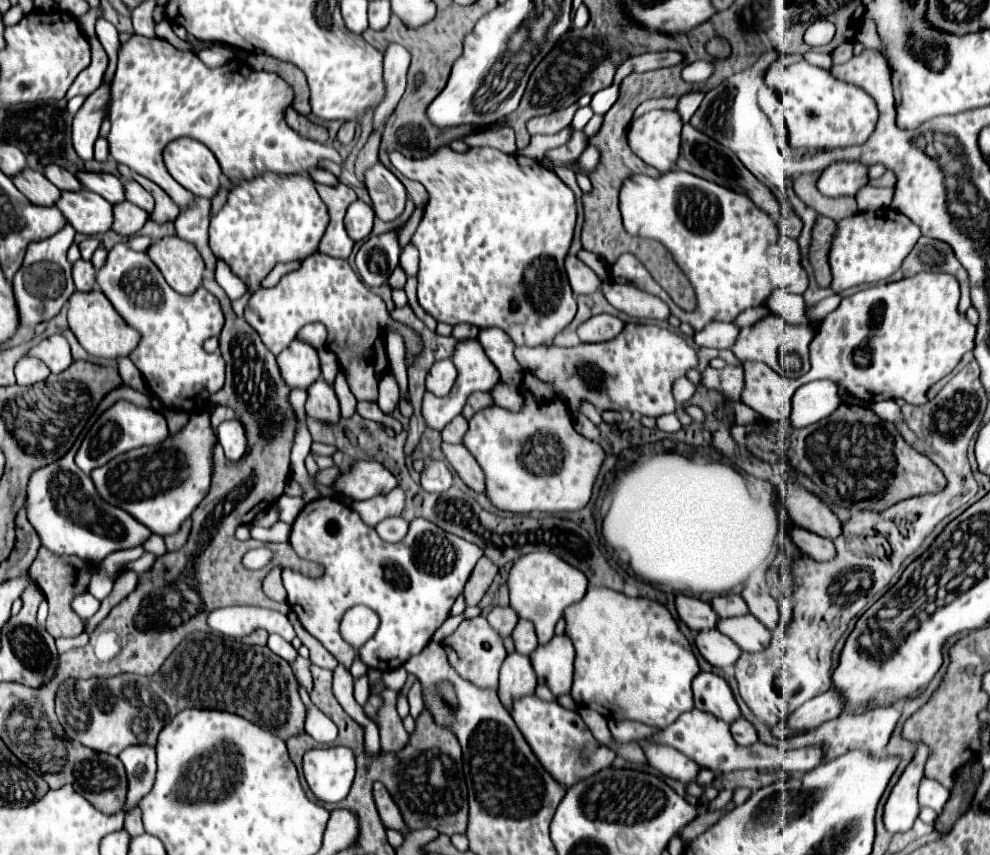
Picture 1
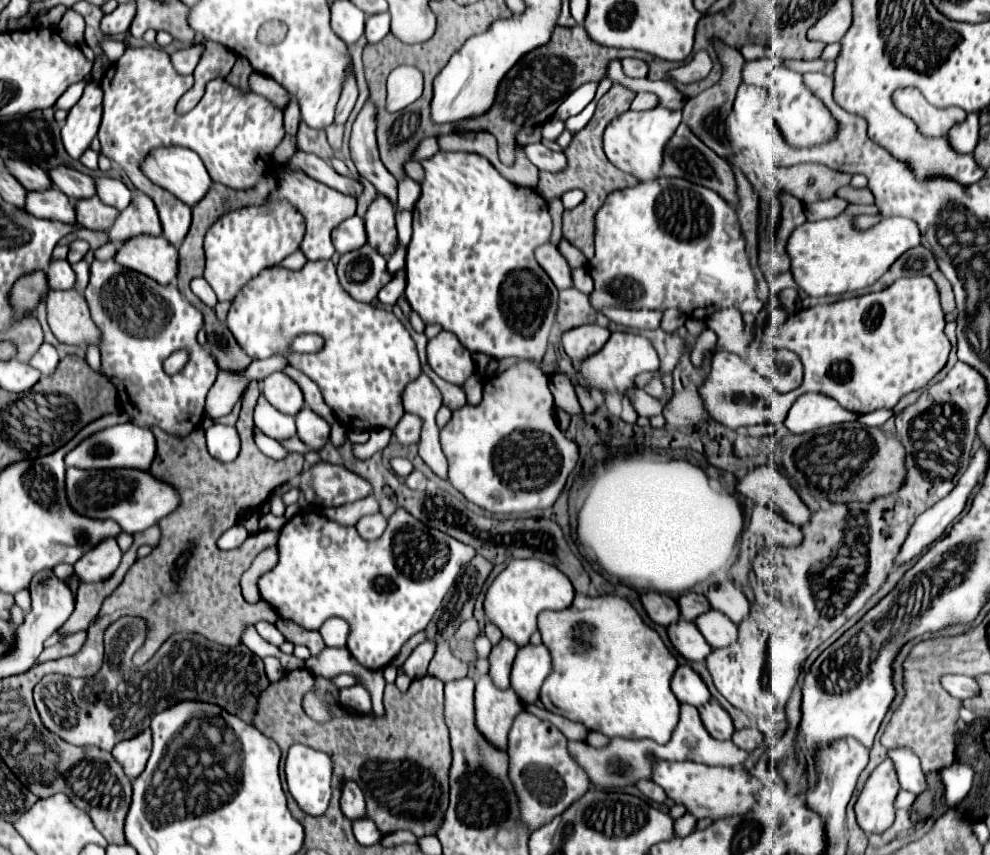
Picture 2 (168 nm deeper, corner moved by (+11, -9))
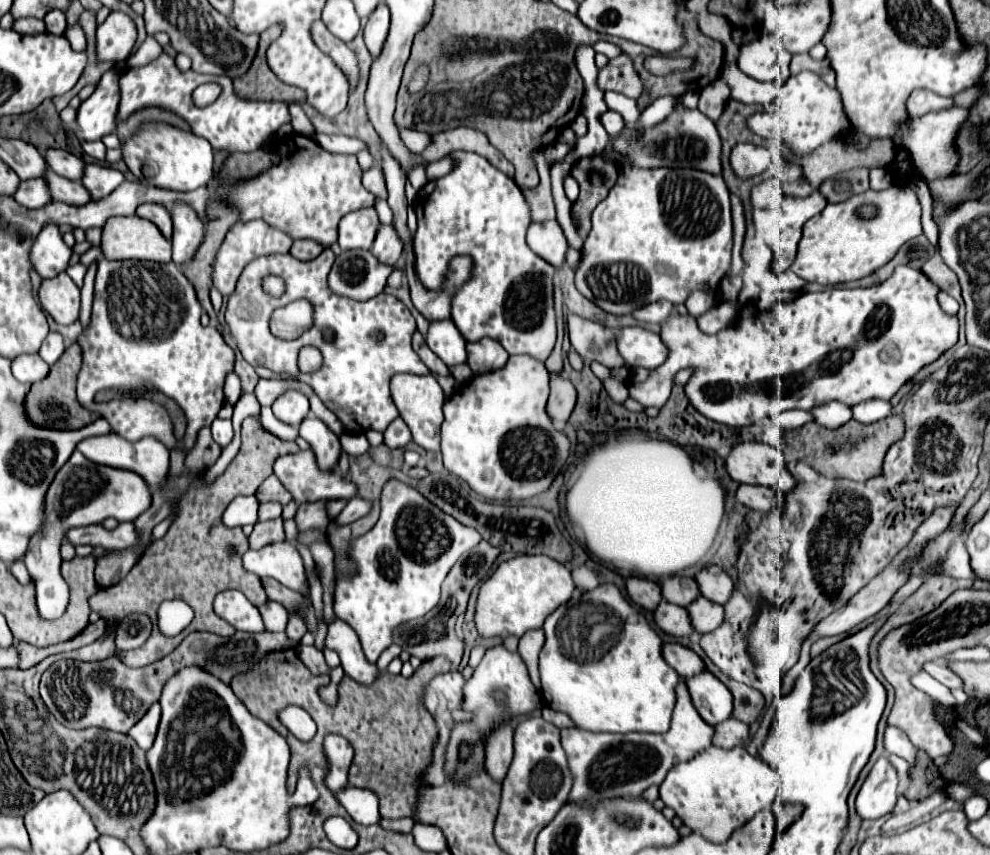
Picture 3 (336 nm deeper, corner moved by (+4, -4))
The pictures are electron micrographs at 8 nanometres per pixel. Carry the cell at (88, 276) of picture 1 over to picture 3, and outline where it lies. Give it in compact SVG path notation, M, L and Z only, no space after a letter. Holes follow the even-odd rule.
M49 223L31 245L31 265L41 277L55 277L69 267L71 249L63 243L59 227Z

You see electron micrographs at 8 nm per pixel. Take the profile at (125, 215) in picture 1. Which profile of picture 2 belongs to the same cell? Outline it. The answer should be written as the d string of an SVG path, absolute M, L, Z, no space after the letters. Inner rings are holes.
M92 196L92 200L78 200L76 202L78 224L82 224L88 230L110 232L118 214L120 212L116 208L102 204L98 196Z

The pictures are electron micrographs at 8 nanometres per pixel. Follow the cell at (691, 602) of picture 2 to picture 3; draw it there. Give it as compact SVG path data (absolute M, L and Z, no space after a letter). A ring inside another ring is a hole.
M673 575L669 579L665 579L661 583L661 591L663 591L663 599L681 607L687 607L697 595L697 583L691 577L681 577L681 575Z

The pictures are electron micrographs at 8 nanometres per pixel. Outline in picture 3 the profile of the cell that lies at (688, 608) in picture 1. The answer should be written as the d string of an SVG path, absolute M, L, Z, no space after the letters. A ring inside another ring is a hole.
M627 577L625 579L625 587L627 587L627 595L631 597L631 601L641 605L647 611L653 611L661 603L661 599L663 599L659 583L651 581L651 579Z

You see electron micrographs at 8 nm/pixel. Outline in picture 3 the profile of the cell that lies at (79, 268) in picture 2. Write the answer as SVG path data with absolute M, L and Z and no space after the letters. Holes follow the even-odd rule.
M77 263L77 265L73 265L73 267L69 267L69 269L67 269L67 275L73 279L73 283L75 283L77 287L83 287L85 271L87 271L87 267L83 267L81 263Z

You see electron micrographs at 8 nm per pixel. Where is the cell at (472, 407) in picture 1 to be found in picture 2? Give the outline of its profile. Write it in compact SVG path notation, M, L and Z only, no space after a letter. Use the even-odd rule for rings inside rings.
M424 366L424 372L436 382L436 386L440 388L440 392L442 392L442 396L444 396L444 406L446 408L450 408L452 412L454 410L460 410L462 406L466 406L466 394L464 394L464 390L460 388L460 386L454 386L454 384L448 384L448 382L444 382L442 378L438 378L432 370L430 370L430 366Z

